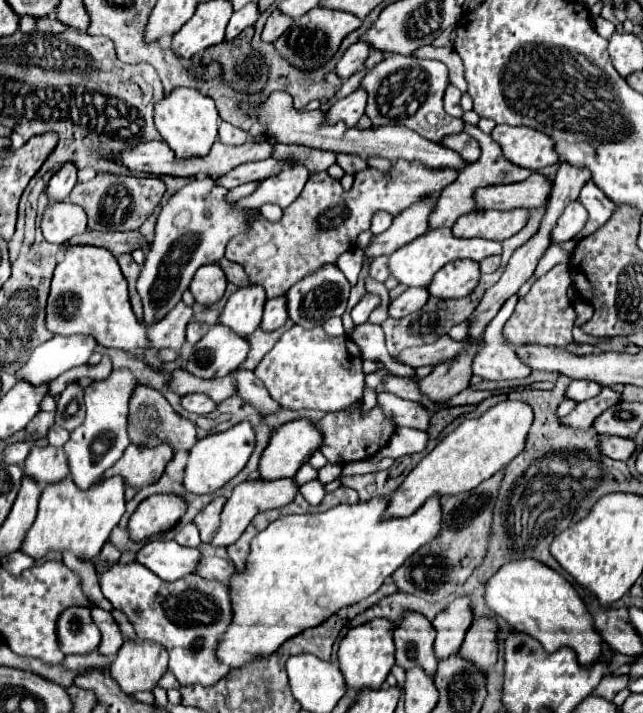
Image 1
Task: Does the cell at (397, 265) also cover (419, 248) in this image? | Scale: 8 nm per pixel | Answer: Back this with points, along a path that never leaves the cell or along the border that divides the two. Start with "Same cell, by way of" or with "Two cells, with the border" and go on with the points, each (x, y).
Same cell, by way of (408, 258)

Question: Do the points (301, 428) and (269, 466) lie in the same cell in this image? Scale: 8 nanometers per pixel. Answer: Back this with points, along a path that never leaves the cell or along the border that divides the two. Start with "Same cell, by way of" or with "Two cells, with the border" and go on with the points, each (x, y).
Same cell, by way of (280, 444)

